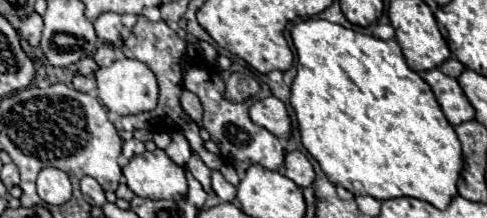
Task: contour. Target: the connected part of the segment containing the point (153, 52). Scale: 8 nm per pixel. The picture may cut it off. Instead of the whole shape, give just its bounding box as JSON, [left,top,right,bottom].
[123,17,185,131]

